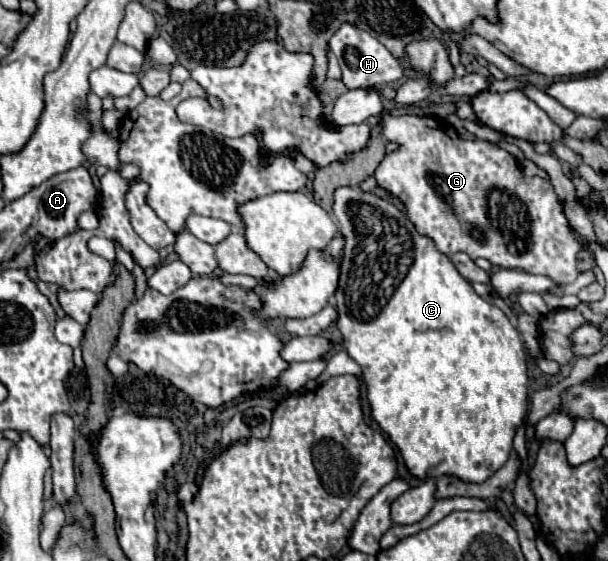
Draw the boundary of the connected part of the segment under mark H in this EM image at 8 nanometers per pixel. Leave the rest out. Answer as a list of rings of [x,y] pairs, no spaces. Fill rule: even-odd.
[[[342,23],[340,29],[332,35],[330,47],[334,55],[338,57],[338,63],[342,67],[342,81],[348,89],[358,87],[382,87],[382,83],[392,83],[404,75],[404,67],[400,59],[394,59],[390,51],[372,35],[358,29],[352,23]]]

